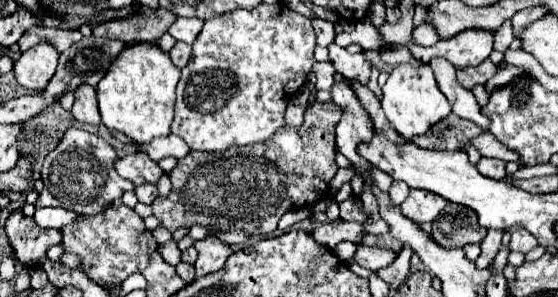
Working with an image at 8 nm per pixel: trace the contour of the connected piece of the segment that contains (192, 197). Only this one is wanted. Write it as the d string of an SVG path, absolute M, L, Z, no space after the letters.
M332 100L314 102L306 110L300 128L282 126L266 142L222 152L190 152L170 172L172 192L158 196L150 204L154 216L170 232L192 224L242 230L250 236L274 232L282 214L312 206L328 190L328 182L338 170L334 160L334 128L338 120L340 108Z

